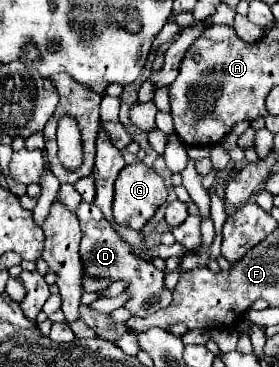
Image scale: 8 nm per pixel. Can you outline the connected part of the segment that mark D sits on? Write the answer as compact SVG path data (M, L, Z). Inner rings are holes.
M81 202L79 208L75 210L75 216L81 222L83 230L83 240L81 240L81 258L85 260L85 276L95 276L95 278L109 278L109 280L125 280L129 282L127 292L131 294L131 300L125 304L135 316L151 316L153 312L165 308L171 300L171 292L165 290L163 280L165 274L157 270L151 262L139 260L131 254L131 246L127 246L117 232L113 232L113 226L101 216L101 210L95 204Z

